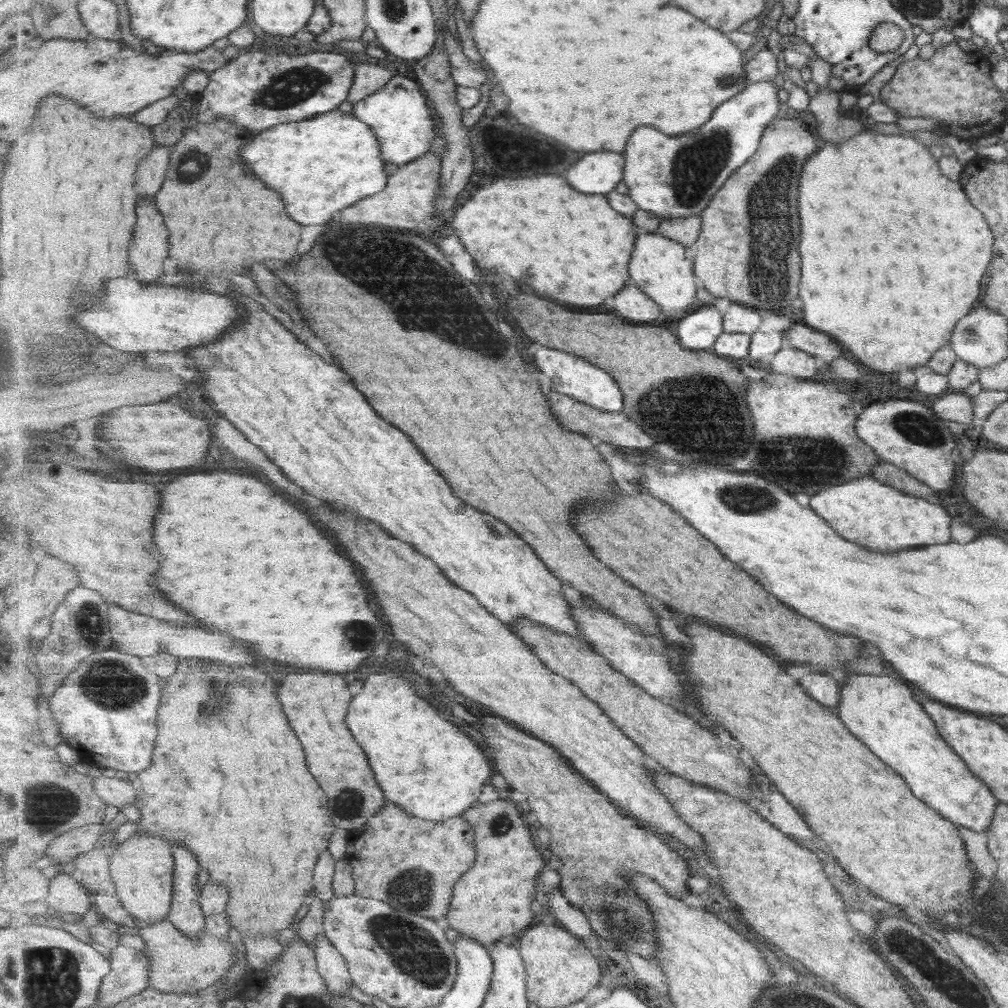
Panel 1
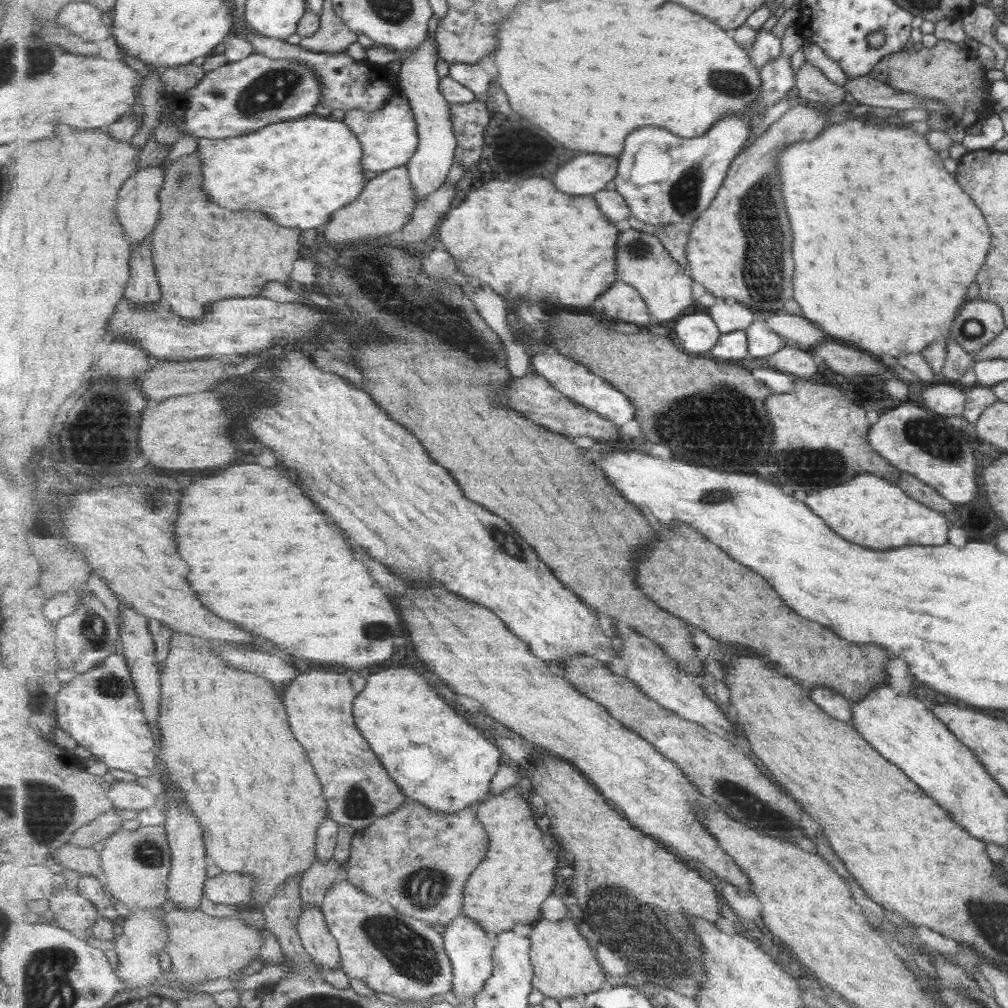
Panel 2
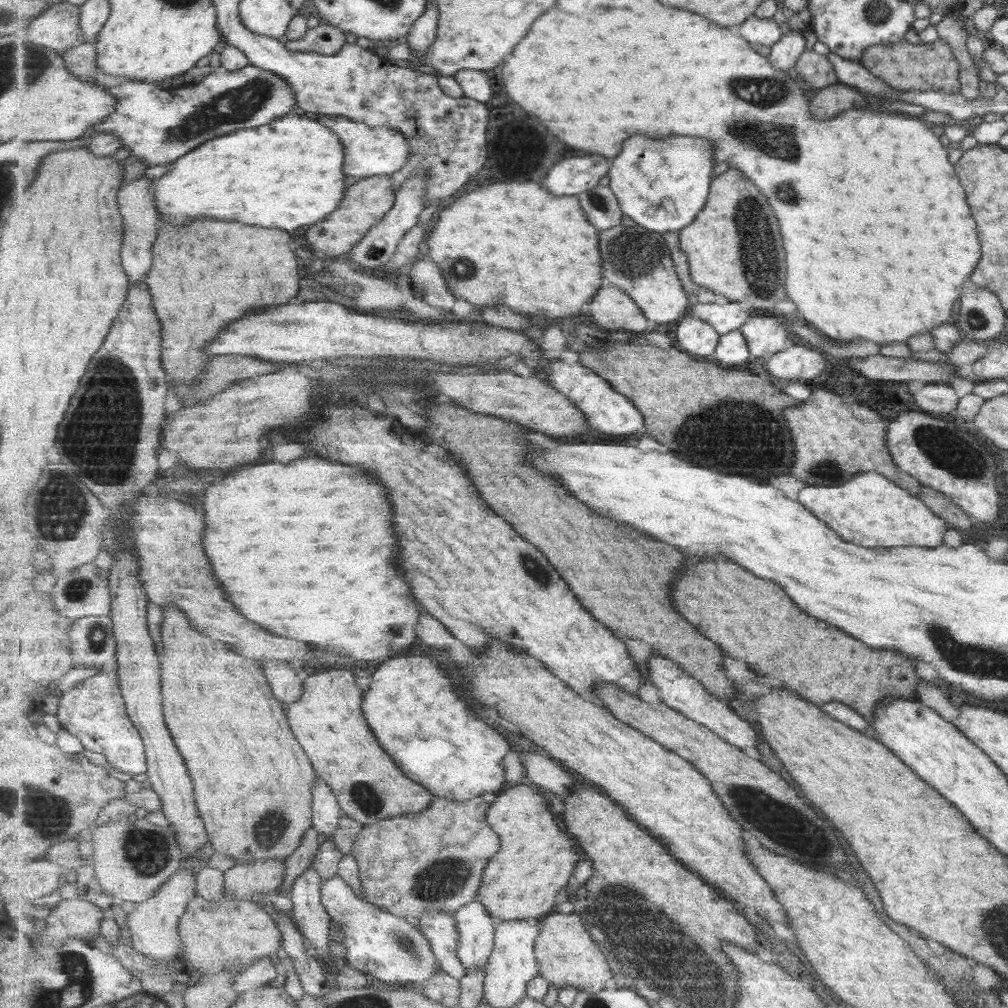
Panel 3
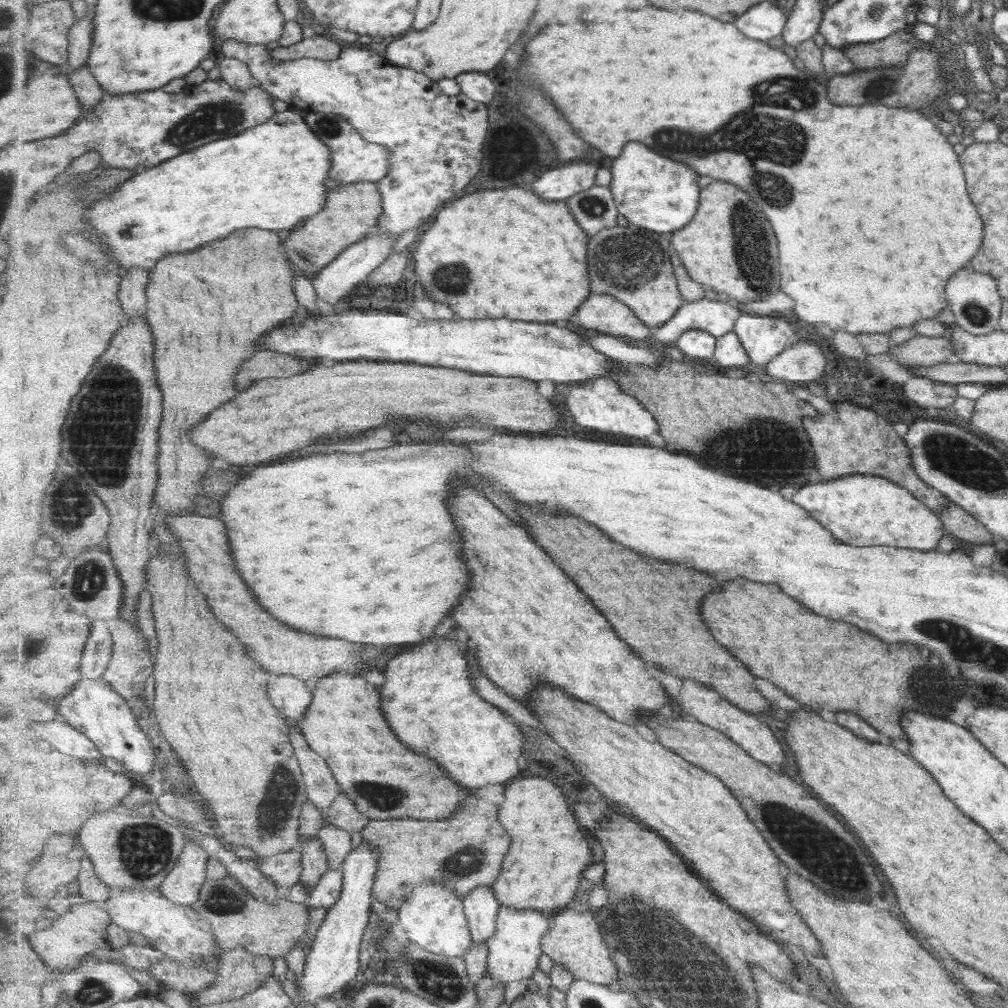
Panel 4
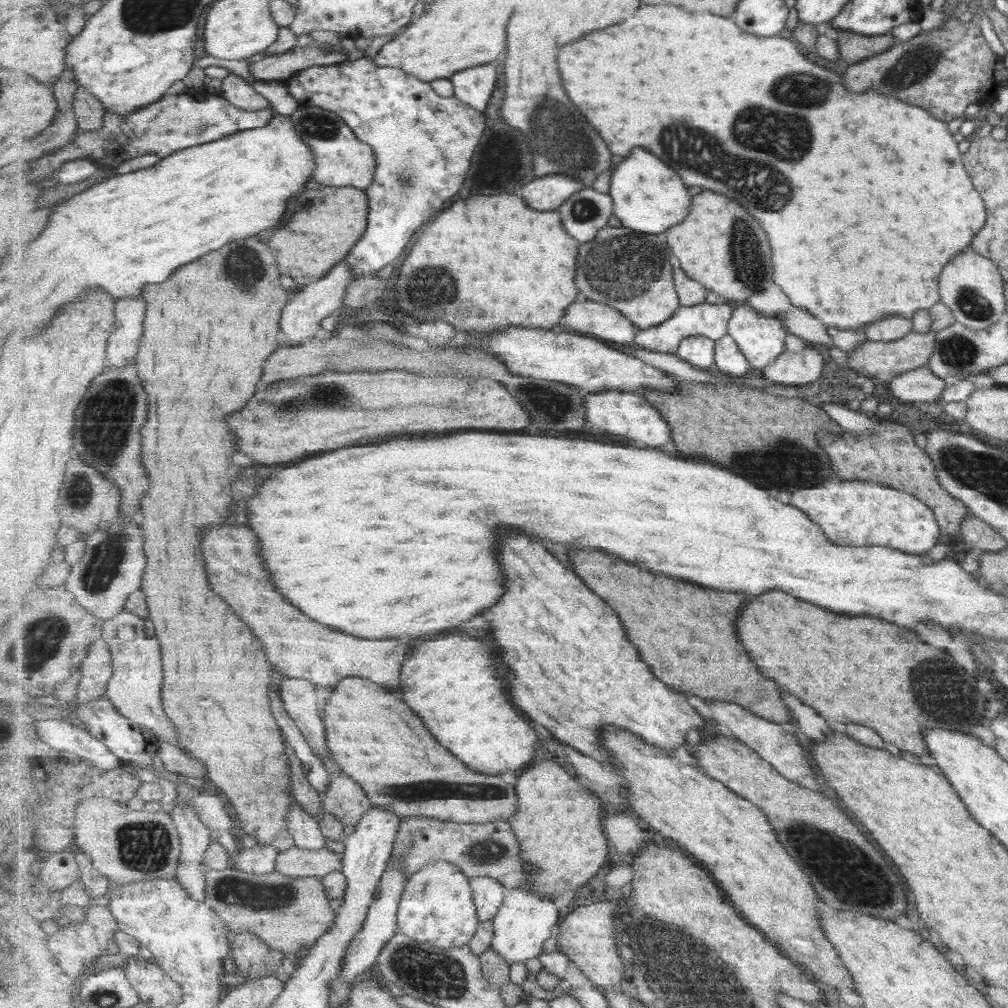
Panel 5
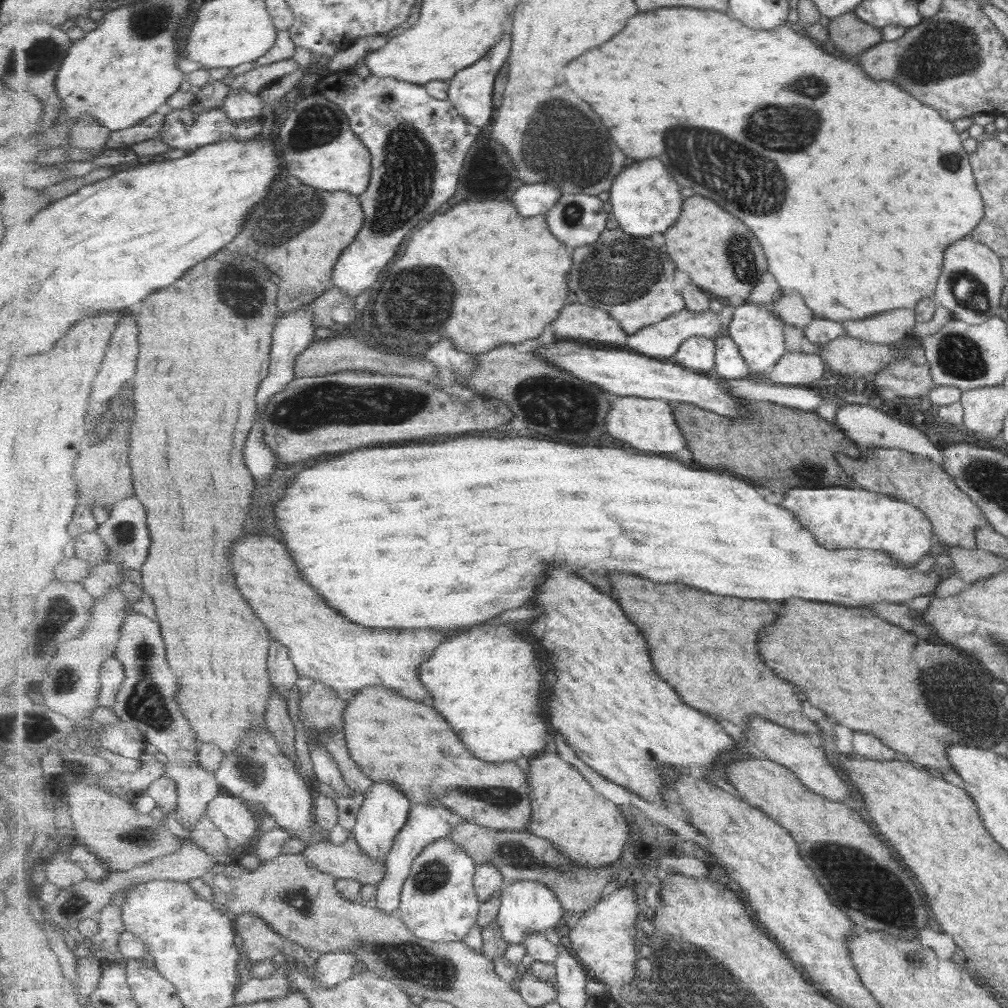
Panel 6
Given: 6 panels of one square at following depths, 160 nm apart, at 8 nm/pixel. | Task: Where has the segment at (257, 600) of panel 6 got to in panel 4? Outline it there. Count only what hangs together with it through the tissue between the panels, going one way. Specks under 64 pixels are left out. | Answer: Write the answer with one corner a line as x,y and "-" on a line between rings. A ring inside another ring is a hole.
189,514
169,517
166,523
179,539
192,579
201,592
205,592
213,614
227,628
231,628
231,632
237,632
237,636
241,636
241,642
249,648
249,656
259,661
270,674
292,674
301,680
309,680
315,676
319,680
335,673
361,675
359,672
368,672
365,670
367,662
359,656
361,644
301,634
287,624
275,620
271,614
265,612
263,606
259,606
255,594
249,590
235,568
227,528
221,520

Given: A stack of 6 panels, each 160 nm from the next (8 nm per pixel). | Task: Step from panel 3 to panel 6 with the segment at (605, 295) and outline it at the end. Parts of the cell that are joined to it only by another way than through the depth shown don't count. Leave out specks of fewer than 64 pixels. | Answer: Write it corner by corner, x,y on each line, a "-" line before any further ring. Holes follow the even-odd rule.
581,302
570,303
550,325
555,339
573,340
613,348
628,346
628,332
602,308
590,307

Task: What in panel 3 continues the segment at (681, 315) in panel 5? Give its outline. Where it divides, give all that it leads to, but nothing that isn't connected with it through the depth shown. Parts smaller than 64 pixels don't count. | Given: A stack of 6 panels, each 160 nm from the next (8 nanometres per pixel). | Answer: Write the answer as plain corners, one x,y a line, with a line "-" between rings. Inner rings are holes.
693,301
687,316
697,317
712,324
723,336
735,329
740,329
751,317
744,305
730,301
728,303
698,303

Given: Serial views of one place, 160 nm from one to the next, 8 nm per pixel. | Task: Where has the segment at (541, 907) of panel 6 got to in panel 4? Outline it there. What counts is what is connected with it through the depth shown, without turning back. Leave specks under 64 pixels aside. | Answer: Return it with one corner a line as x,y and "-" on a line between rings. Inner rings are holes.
502,905
498,914
496,933
488,940
489,954
487,973
492,980
500,981
507,987
509,983
531,979
540,966
540,958
544,955
544,949
542,948
543,938
552,926
551,918
550,914
541,912
540,910
531,910
530,908
519,909

